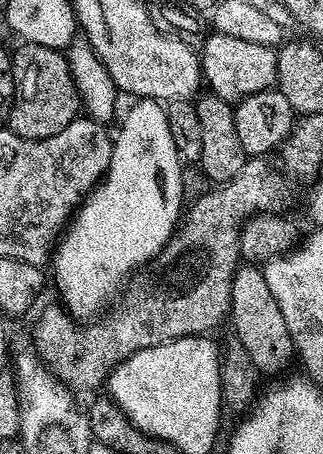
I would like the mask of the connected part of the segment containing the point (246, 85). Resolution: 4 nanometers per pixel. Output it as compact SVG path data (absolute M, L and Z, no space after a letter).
M209 32L204 50L199 50L200 66L207 88L223 101L239 103L245 97L273 88L276 83L276 49L262 47L262 43L246 43L246 39L234 39L234 35Z

